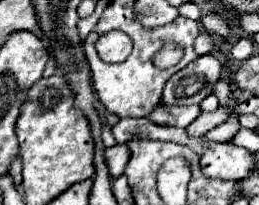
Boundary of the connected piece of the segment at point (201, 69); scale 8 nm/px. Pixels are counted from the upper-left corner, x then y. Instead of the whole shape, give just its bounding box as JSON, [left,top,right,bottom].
[162,54,222,106]

